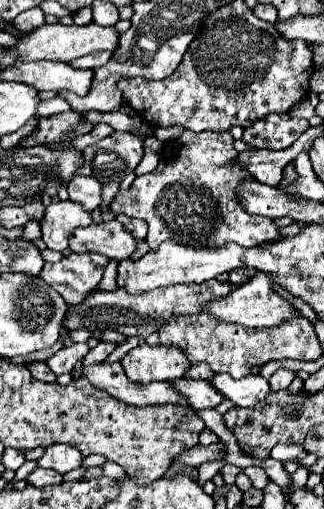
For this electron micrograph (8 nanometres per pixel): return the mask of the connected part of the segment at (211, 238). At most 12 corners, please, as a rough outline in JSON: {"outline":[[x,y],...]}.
{"outline":[[233,137],[165,145],[111,203],[147,243],[255,247],[277,225],[239,207]]}

